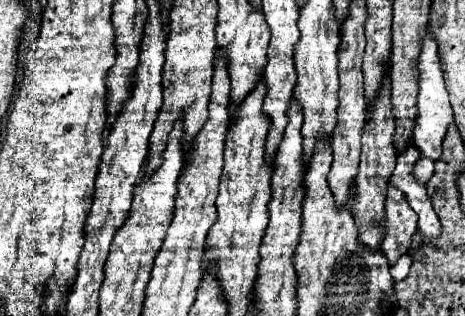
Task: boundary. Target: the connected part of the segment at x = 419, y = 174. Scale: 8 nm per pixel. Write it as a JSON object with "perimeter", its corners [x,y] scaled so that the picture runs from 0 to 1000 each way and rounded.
{"perimeter":[[[905,494],[905,500],[892,513],[892,525],[888,525],[888,557],[897,563],[901,582],[918,582],[923,563],[931,557],[931,506]]]}

